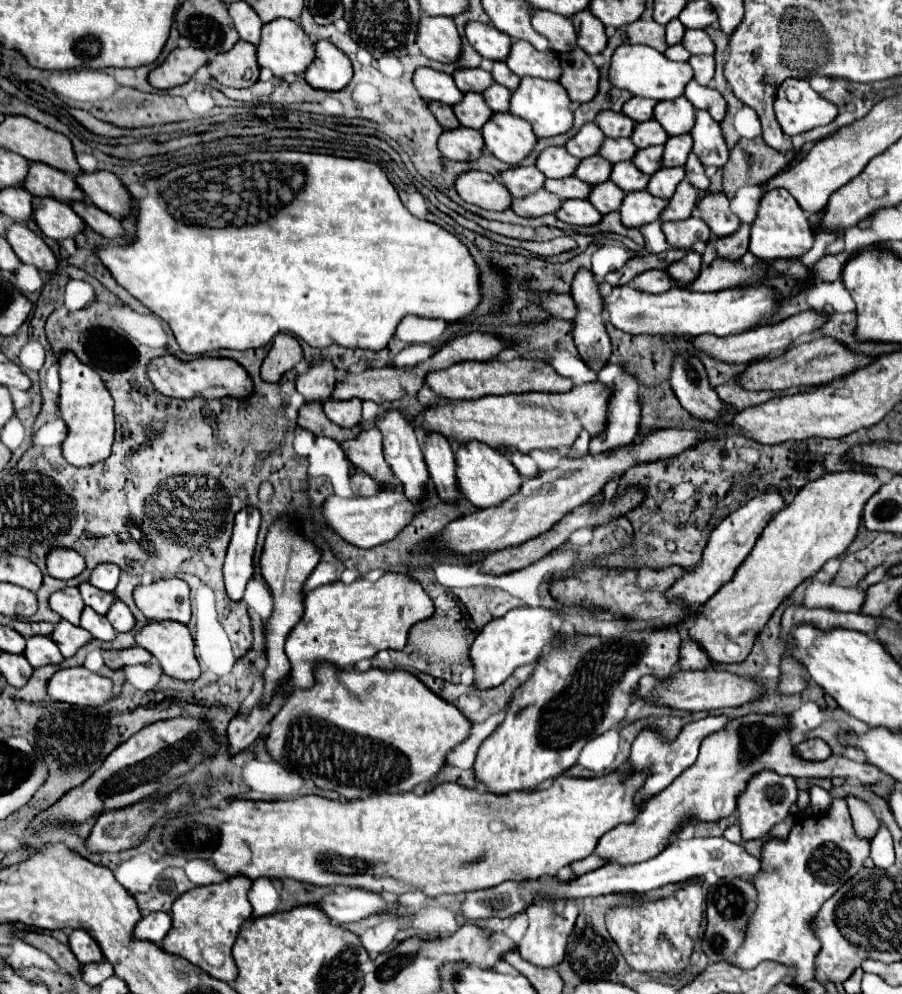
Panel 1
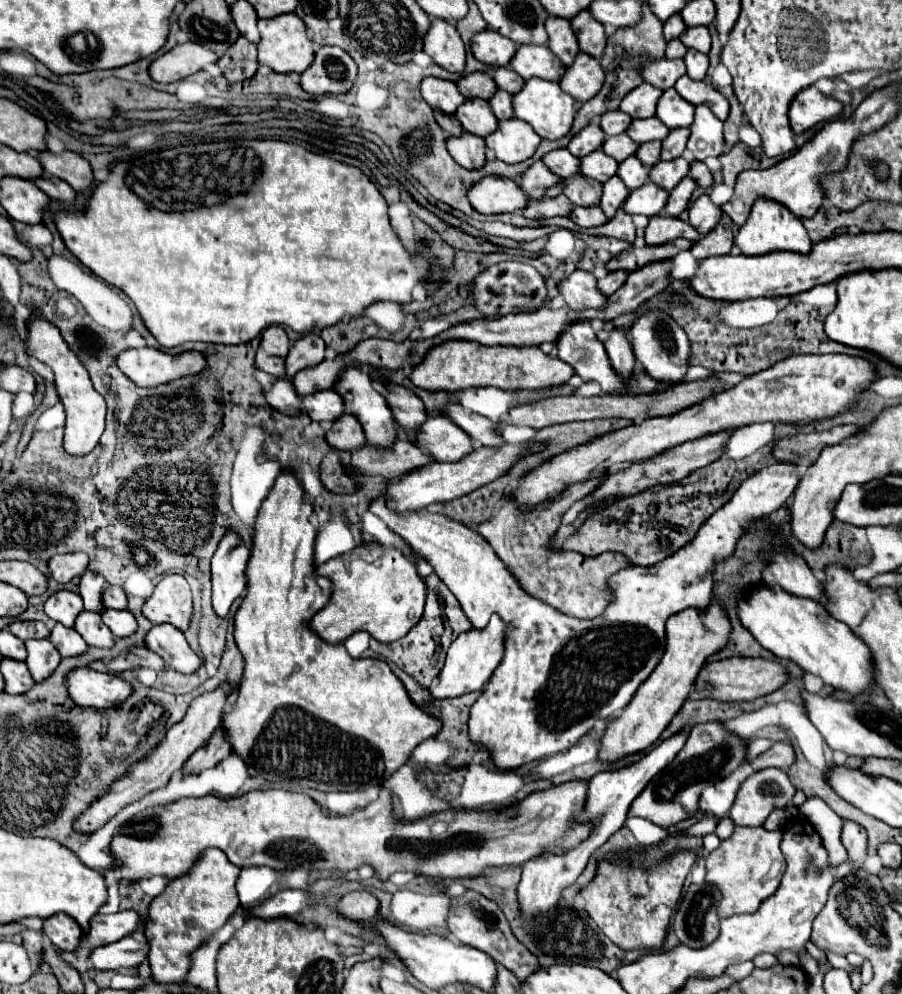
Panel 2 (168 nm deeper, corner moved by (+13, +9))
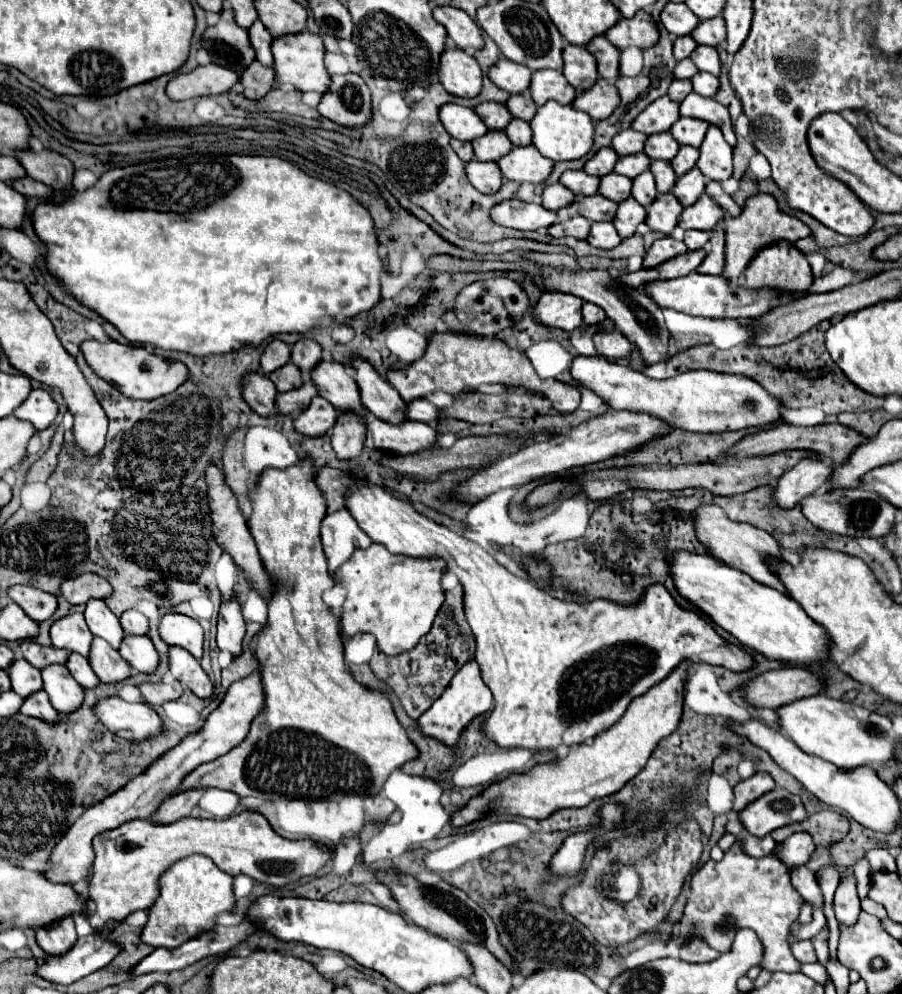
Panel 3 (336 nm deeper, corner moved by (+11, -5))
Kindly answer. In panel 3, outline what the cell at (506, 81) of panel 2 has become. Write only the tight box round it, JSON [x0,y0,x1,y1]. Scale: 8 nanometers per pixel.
[507,94,537,122]

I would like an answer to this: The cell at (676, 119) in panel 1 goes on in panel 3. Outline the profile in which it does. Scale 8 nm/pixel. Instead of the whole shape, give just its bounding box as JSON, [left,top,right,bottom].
[669,118,709,148]

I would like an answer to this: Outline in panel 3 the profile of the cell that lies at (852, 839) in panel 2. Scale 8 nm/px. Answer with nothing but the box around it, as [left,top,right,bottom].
[833,870,859,926]

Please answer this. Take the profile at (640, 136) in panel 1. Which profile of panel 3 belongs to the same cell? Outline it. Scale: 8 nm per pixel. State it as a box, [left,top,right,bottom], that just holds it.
[645,132,679,160]

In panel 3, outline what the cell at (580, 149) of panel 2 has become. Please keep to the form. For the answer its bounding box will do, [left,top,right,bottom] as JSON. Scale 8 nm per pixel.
[585,148,619,176]

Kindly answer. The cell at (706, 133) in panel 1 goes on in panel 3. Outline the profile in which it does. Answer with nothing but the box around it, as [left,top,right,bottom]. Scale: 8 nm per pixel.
[697,126,733,182]

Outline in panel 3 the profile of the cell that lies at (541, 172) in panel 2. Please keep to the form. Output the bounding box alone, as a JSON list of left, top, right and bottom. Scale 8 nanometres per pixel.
[543,184,575,210]

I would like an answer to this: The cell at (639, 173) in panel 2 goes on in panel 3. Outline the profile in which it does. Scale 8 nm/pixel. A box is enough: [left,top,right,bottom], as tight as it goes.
[631,172,657,206]

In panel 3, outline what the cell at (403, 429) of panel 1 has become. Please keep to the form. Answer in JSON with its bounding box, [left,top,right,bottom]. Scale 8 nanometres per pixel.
[309,360,367,418]

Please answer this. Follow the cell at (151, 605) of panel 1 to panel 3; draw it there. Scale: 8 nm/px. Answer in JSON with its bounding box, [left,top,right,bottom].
[159,614,203,660]

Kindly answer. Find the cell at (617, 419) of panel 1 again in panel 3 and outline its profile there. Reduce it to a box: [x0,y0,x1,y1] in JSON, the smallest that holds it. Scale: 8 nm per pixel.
[593,330,631,358]

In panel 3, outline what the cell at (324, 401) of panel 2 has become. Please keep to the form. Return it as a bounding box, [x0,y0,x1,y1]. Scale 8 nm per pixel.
[293,396,337,436]

